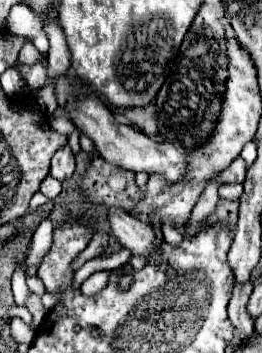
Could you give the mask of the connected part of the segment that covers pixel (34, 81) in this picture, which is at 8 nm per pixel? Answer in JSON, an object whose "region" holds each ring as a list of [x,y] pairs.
{"region":[[[16,62],[16,66],[20,68],[26,84],[30,88],[40,88],[46,82],[46,66],[44,64],[34,64],[34,66],[22,66]]]}

